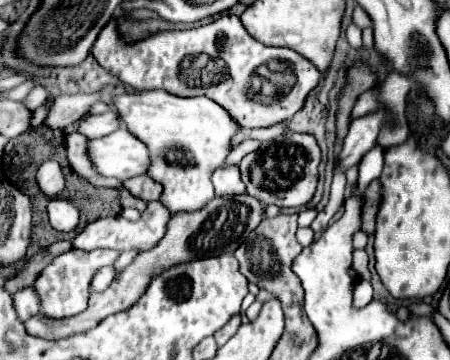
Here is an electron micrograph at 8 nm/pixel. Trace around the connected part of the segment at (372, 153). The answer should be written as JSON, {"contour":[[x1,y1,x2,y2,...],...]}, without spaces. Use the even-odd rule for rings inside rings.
{"contour":[[375,146,359,162,359,182,357,182,357,190,363,192,371,184,371,180,379,178,381,168,383,168,383,148,381,146]]}

